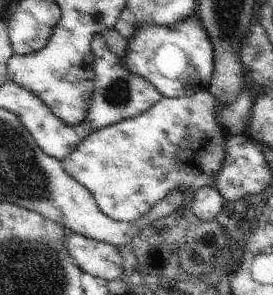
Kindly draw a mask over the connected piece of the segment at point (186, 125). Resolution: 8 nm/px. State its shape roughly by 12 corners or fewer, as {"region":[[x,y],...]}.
{"region":[[215,93],[167,98],[63,160],[138,222],[229,159]]}

